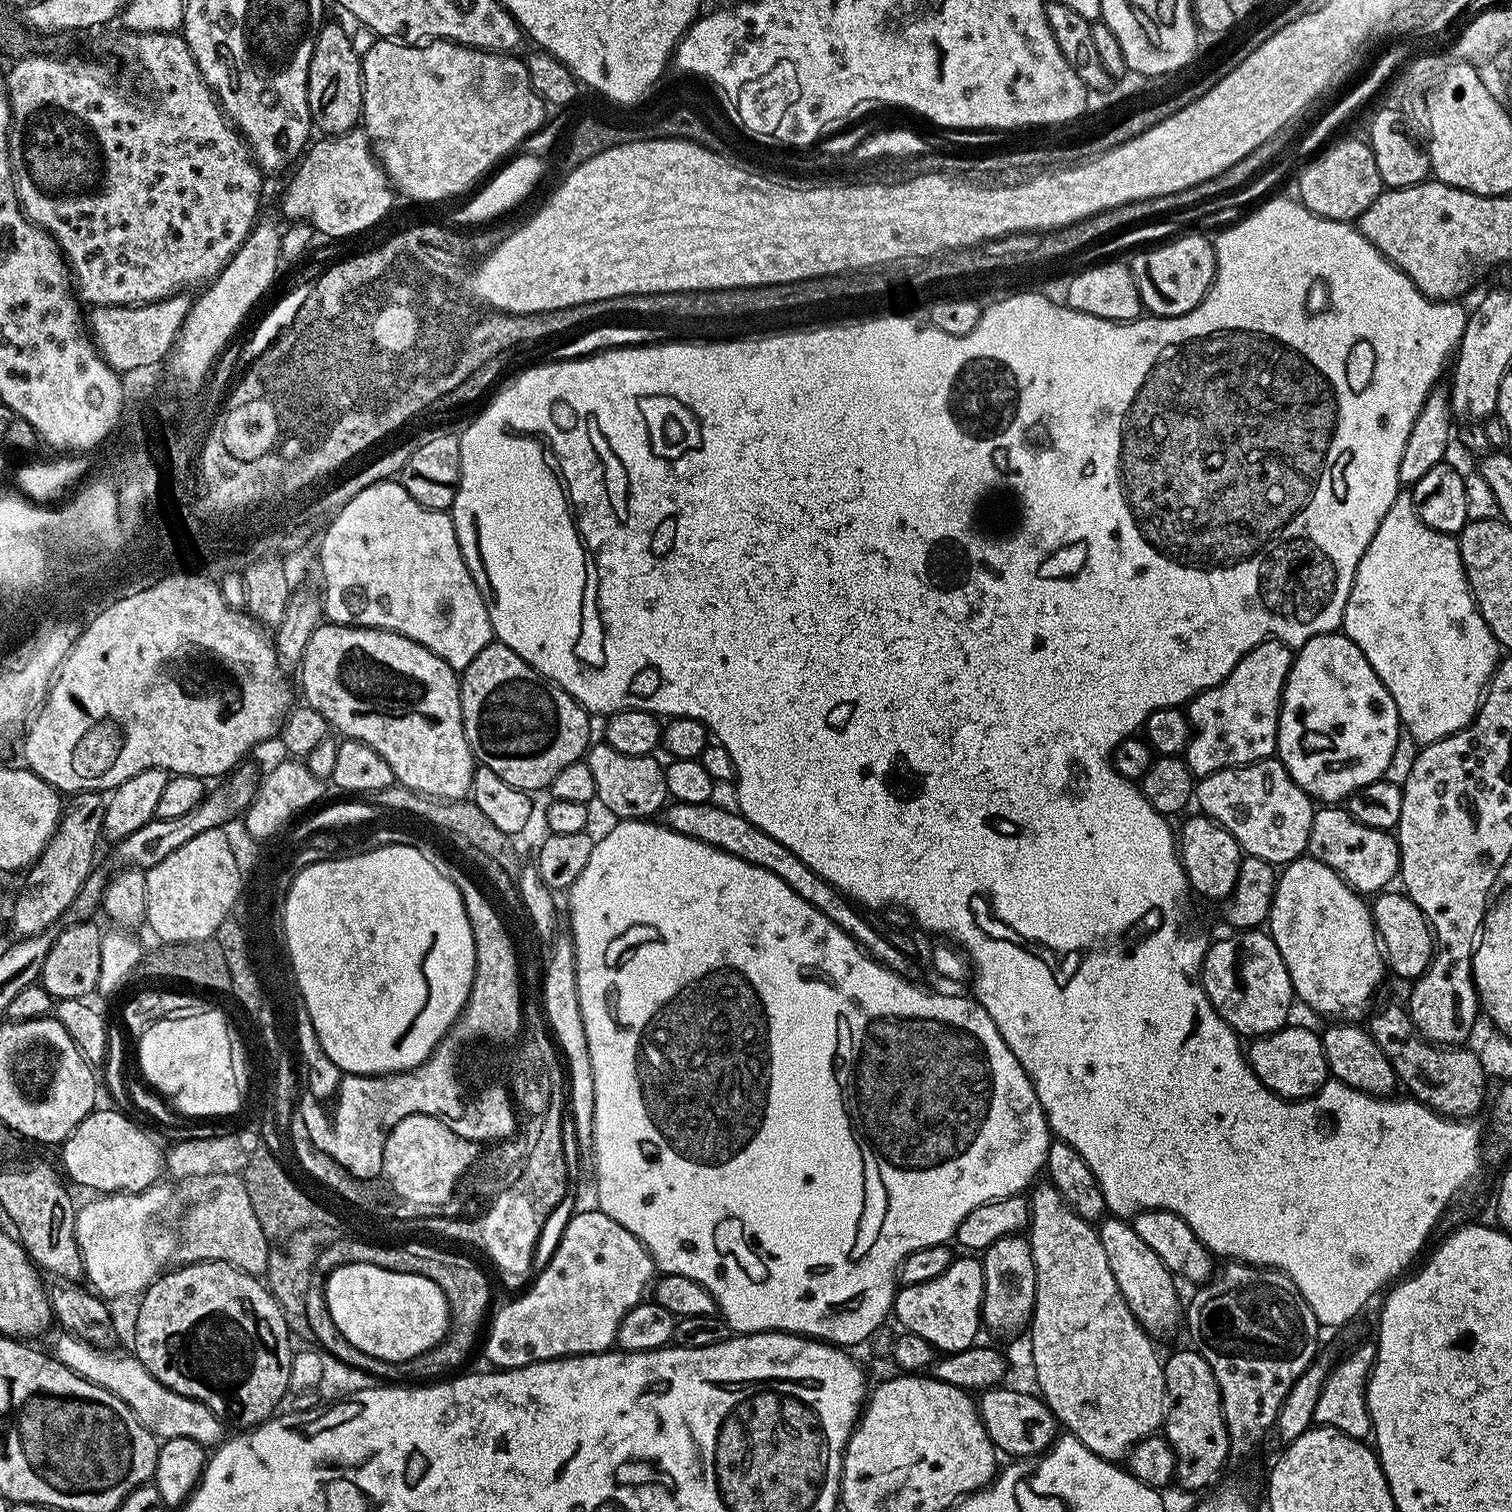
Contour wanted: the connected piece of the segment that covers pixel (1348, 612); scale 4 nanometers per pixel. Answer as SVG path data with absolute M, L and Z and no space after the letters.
M1397 495L1396 501L1389 506L1388 513L1382 518L1374 538L1368 543L1367 550L1362 554L1360 565L1356 571L1356 577L1350 590L1350 598L1346 602L1344 611L1344 623L1342 625L1343 635L1348 636L1362 650L1362 654L1370 662L1370 666L1378 674L1378 678L1386 686L1386 690L1394 698L1397 710L1400 711L1401 725L1424 724L1424 728L1429 732L1429 737L1439 738L1448 736L1451 732L1459 732L1460 729L1472 723L1476 709L1479 708L1482 693L1486 685L1492 678L1498 663L1498 643L1492 632L1489 630L1482 614L1476 608L1475 598L1472 597L1471 586L1468 584L1467 574L1464 573L1463 560L1460 557L1460 546L1455 535L1447 532L1435 532L1430 526L1422 522L1417 505L1411 495Z

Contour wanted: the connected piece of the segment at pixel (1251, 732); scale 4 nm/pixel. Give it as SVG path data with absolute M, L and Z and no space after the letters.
M1267 639L1260 644L1255 644L1243 658L1234 666L1234 670L1214 688L1208 688L1205 692L1200 692L1193 696L1186 708L1186 715L1189 724L1192 726L1192 738L1188 741L1188 750L1186 753L1186 763L1188 769L1192 771L1193 777L1203 778L1214 774L1223 768L1238 768L1241 764L1255 764L1257 760L1267 760L1277 755L1276 751L1276 727L1280 721L1280 702L1284 698L1284 683L1288 680L1288 672L1292 668L1294 652L1289 645L1281 640Z

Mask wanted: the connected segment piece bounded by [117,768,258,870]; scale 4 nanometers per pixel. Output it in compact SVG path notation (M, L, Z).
M252 768L240 771L233 771L222 788L212 791L209 795L207 793L199 804L186 814L170 819L154 818L146 826L139 827L138 830L123 837L117 844L119 844L118 854L124 864L141 870L153 867L164 860L168 854L180 848L182 844L192 840L194 836L198 836L208 829L223 827L227 825L226 822L230 818L245 811L258 787L258 772L256 776L256 772Z

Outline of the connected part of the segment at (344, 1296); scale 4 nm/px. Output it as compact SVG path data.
M342 1264L331 1269L327 1276L322 1291L330 1318L346 1339L358 1346L358 1350L374 1358L395 1362L412 1360L444 1343L450 1331L450 1309L444 1291L430 1277L419 1272L396 1272L392 1268L383 1268L381 1264Z

